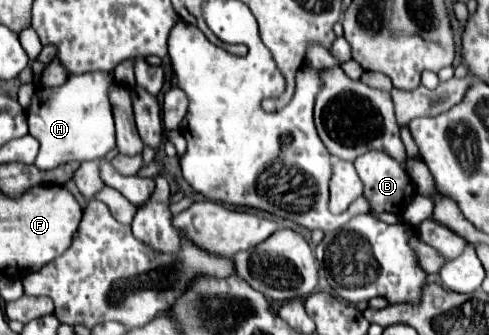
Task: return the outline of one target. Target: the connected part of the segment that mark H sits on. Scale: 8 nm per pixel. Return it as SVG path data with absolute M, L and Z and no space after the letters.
M85 72L85 74L69 74L63 86L57 88L37 88L29 106L29 134L39 140L41 148L35 160L35 166L41 170L53 170L59 164L77 160L97 160L105 158L115 148L115 122L113 110L109 106L109 72Z

